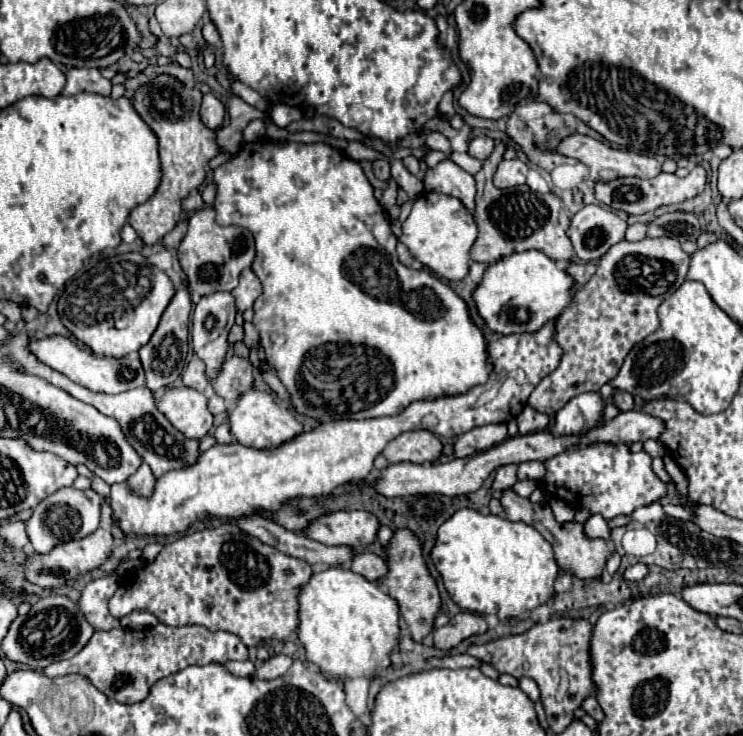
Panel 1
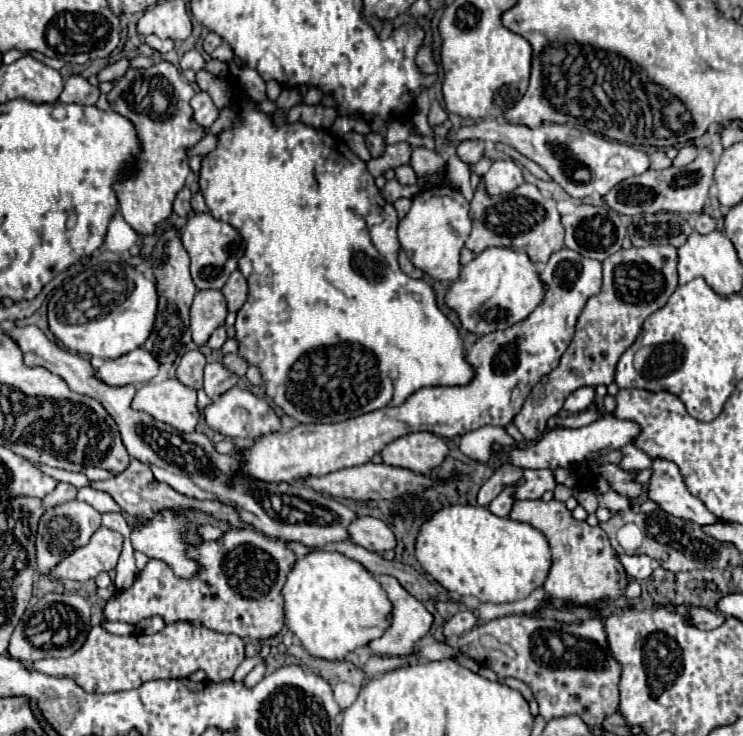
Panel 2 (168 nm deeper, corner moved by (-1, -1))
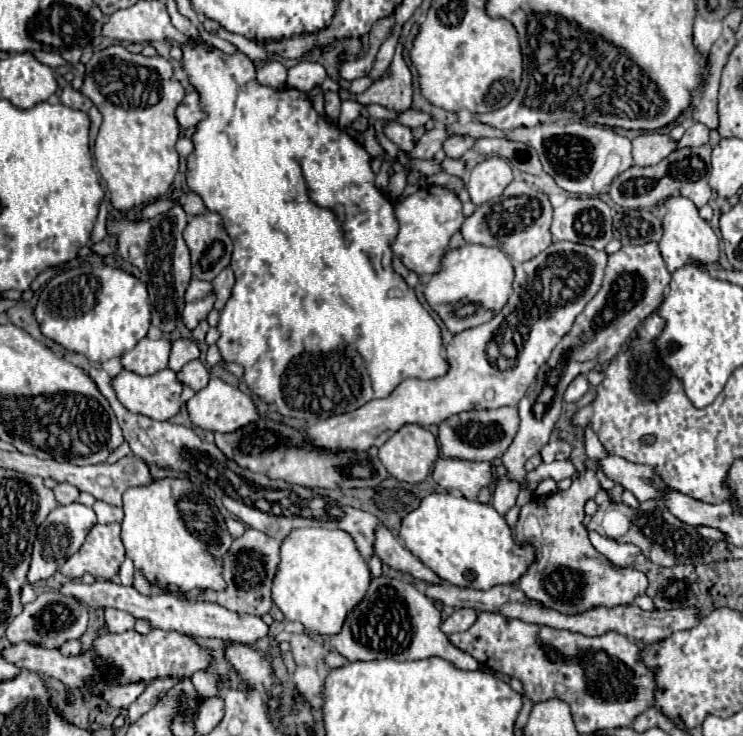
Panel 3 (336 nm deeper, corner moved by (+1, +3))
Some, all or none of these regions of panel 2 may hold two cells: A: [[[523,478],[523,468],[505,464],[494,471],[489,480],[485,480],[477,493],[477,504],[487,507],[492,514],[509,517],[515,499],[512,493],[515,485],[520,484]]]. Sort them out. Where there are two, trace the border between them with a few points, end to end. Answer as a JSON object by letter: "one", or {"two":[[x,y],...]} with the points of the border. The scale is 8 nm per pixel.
{"A":{"two":[[514,485],[508,485],[502,489],[487,506]]}}

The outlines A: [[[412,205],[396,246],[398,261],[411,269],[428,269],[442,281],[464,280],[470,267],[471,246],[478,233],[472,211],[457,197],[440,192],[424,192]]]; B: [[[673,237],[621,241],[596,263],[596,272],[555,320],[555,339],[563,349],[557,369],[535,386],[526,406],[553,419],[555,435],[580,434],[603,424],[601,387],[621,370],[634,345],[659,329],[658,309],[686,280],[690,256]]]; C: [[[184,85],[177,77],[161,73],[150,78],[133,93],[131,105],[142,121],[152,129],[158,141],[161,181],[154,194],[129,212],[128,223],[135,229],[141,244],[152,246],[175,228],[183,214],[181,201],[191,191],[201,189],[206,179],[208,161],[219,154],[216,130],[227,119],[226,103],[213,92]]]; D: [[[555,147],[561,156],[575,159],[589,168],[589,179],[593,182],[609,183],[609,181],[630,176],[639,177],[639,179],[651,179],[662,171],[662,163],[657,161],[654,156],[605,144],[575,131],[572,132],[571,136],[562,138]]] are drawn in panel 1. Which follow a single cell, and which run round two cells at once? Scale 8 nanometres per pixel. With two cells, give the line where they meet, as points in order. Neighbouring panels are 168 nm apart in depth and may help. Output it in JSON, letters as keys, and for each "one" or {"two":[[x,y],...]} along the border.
{"A":{"two":[[398,242],[411,255],[425,268]]},"B":{"two":[[597,392],[581,392],[573,396],[553,418]]},"C":{"two":[[204,92],[199,105],[198,115],[208,128],[215,131]]},"D":"one"}

